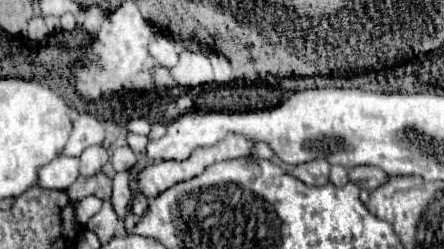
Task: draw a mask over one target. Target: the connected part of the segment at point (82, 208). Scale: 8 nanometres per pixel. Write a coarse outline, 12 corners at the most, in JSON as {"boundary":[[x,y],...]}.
{"boundary":[[87,196],[77,206],[77,220],[85,224],[101,210],[97,196]]}

